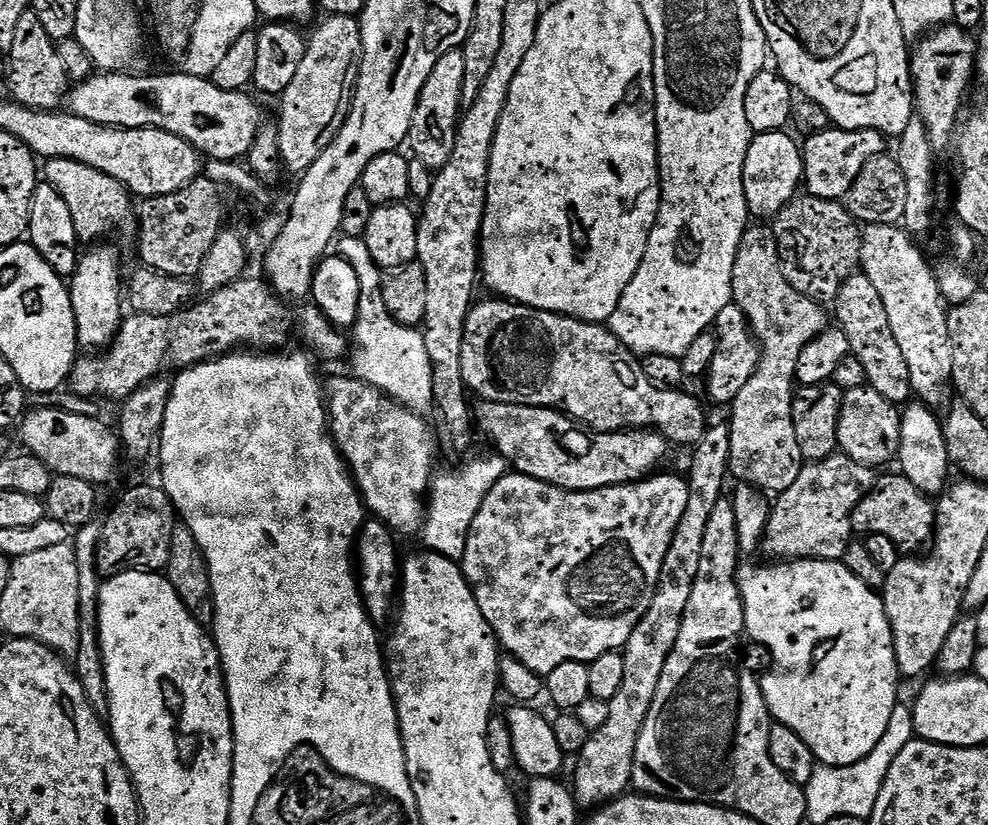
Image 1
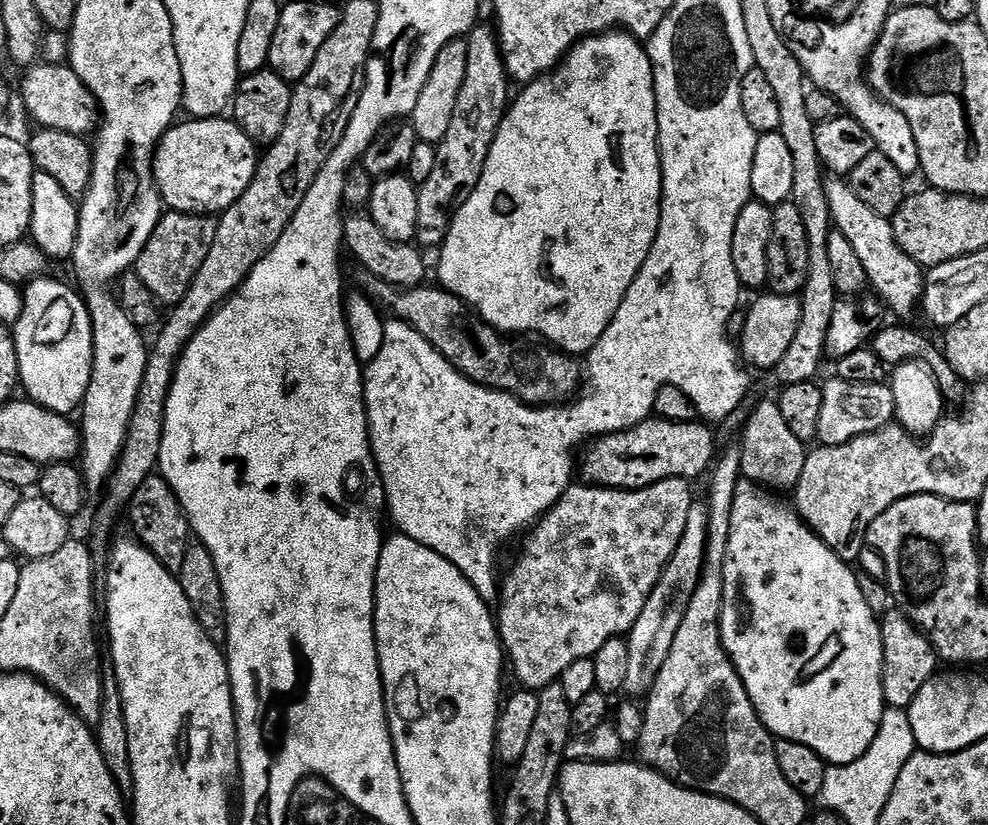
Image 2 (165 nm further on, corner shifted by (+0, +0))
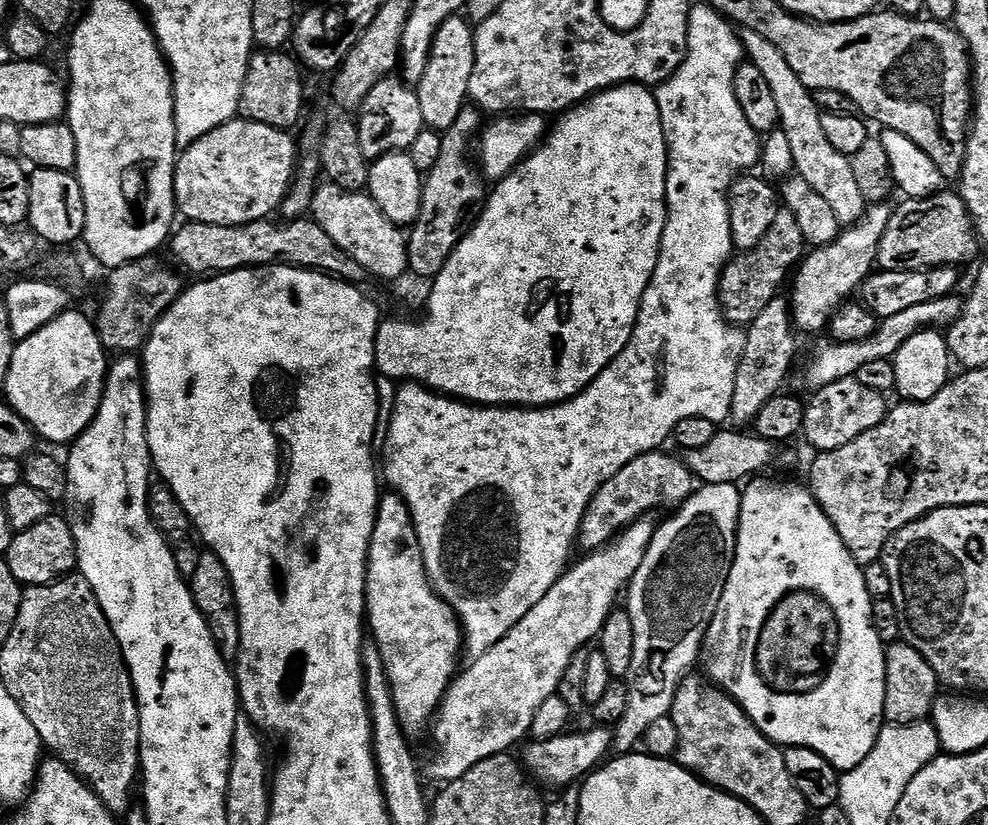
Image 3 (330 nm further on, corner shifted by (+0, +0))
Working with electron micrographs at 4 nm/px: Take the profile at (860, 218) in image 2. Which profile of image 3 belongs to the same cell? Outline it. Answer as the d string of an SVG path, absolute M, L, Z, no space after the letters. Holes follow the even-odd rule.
M749 28L743 29L739 33L739 38L740 43L744 46L747 63L758 66L758 70L766 77L766 83L770 85L770 91L774 94L774 102L778 106L778 118L780 119L778 128L779 131L786 134L787 140L790 141L790 151L794 153L795 175L806 178L806 183L816 193L822 194L822 198L826 198L826 203L834 209L834 214L838 217L840 225L851 226L857 224L864 216L866 205L862 193L858 190L858 182L854 178L851 159L838 154L838 150L834 150L834 146L830 146L826 134L822 131L821 110L816 105L815 95L809 88L802 86L802 82L798 82L798 74L794 74L794 70L790 70L786 58L782 58L782 50L778 50L778 46L774 46L774 42L770 42L770 38L766 38Z

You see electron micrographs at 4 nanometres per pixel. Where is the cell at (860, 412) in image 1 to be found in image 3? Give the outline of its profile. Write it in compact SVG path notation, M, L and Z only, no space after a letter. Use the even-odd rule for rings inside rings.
M839 380L830 382L830 386L817 388L811 393L812 401L807 401L804 410L803 439L808 439L808 444L815 450L827 450L846 446L846 442L854 442L866 430L874 430L884 421L890 411L885 393L875 392L867 386L862 386L857 380Z

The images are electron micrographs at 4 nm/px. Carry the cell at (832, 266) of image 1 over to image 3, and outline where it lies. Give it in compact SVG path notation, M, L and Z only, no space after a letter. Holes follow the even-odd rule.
M781 210L774 218L774 226L766 230L762 242L754 246L751 252L740 252L724 266L720 275L720 308L729 324L747 326L762 314L766 302L777 299L780 287L789 279L790 273L806 255L806 245L802 238L802 229L798 226L794 214Z

